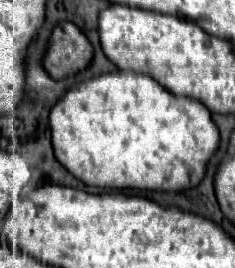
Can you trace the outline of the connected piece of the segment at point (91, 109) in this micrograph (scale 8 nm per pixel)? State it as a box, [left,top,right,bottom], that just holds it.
[50,70,218,190]

